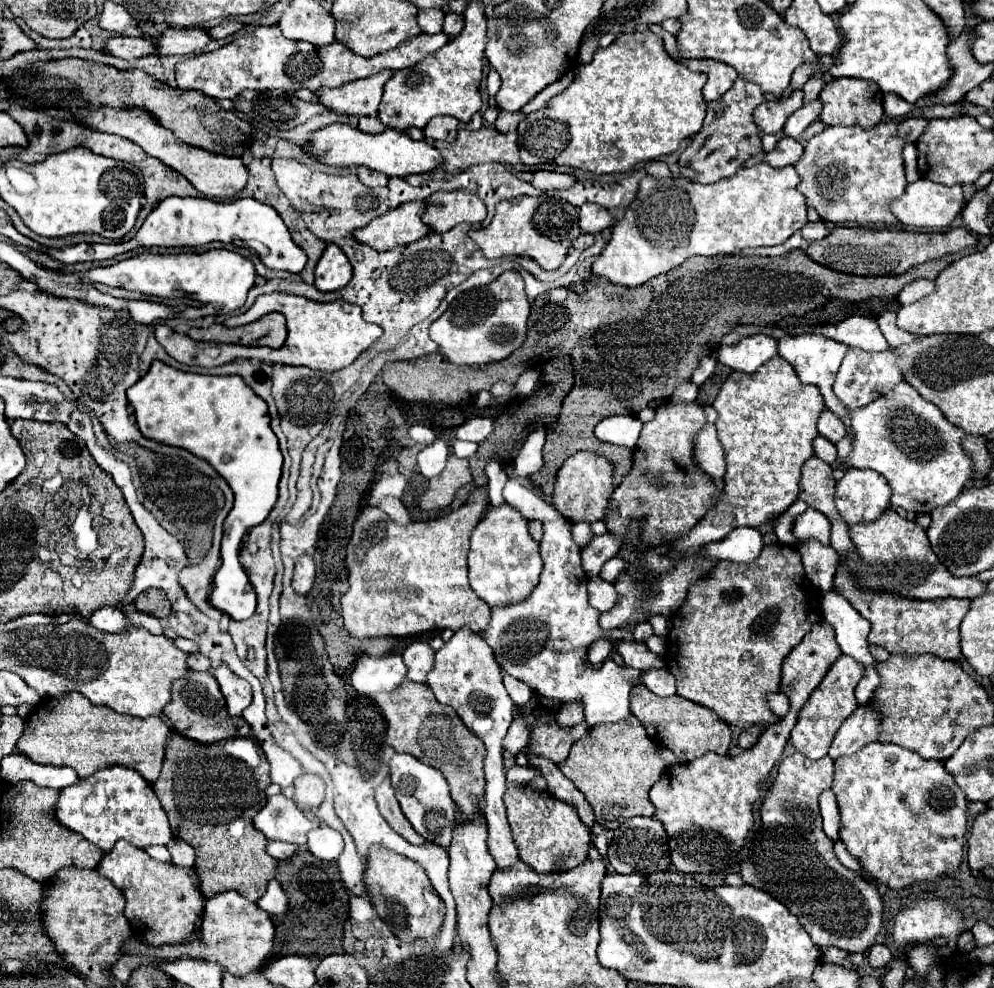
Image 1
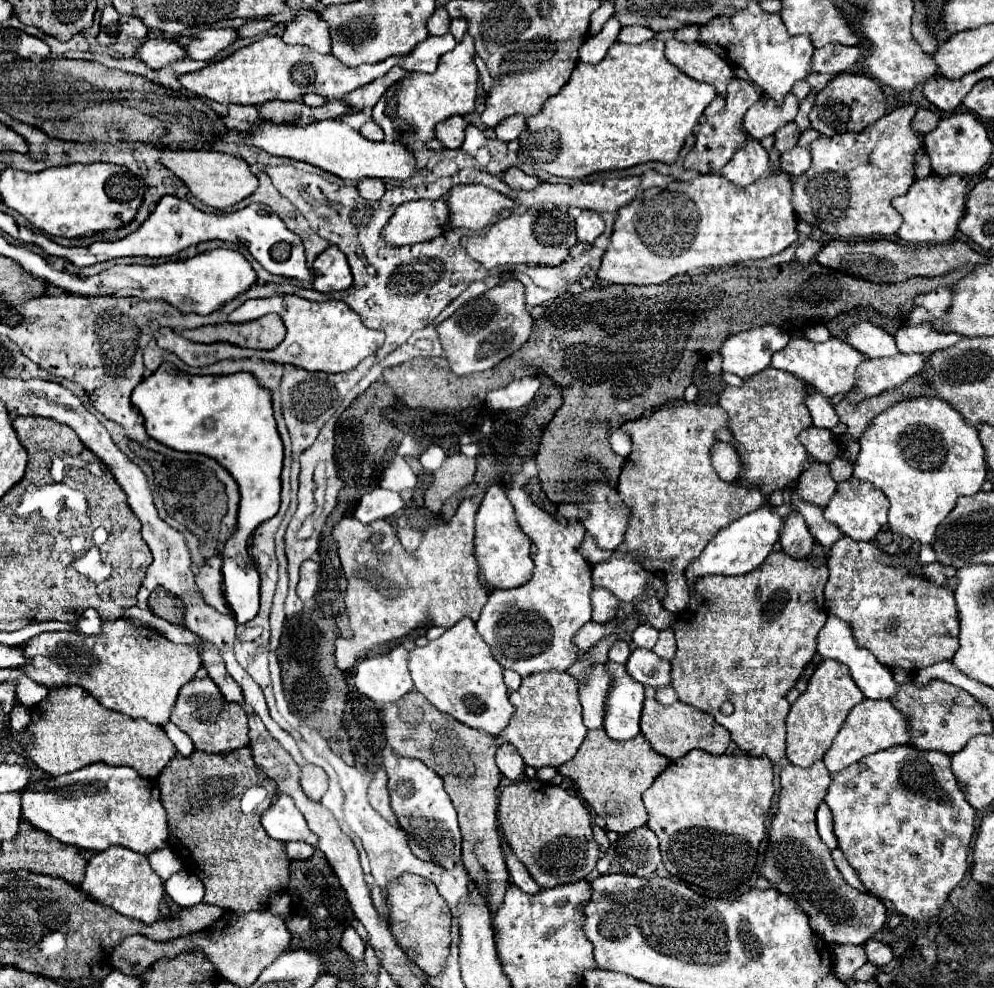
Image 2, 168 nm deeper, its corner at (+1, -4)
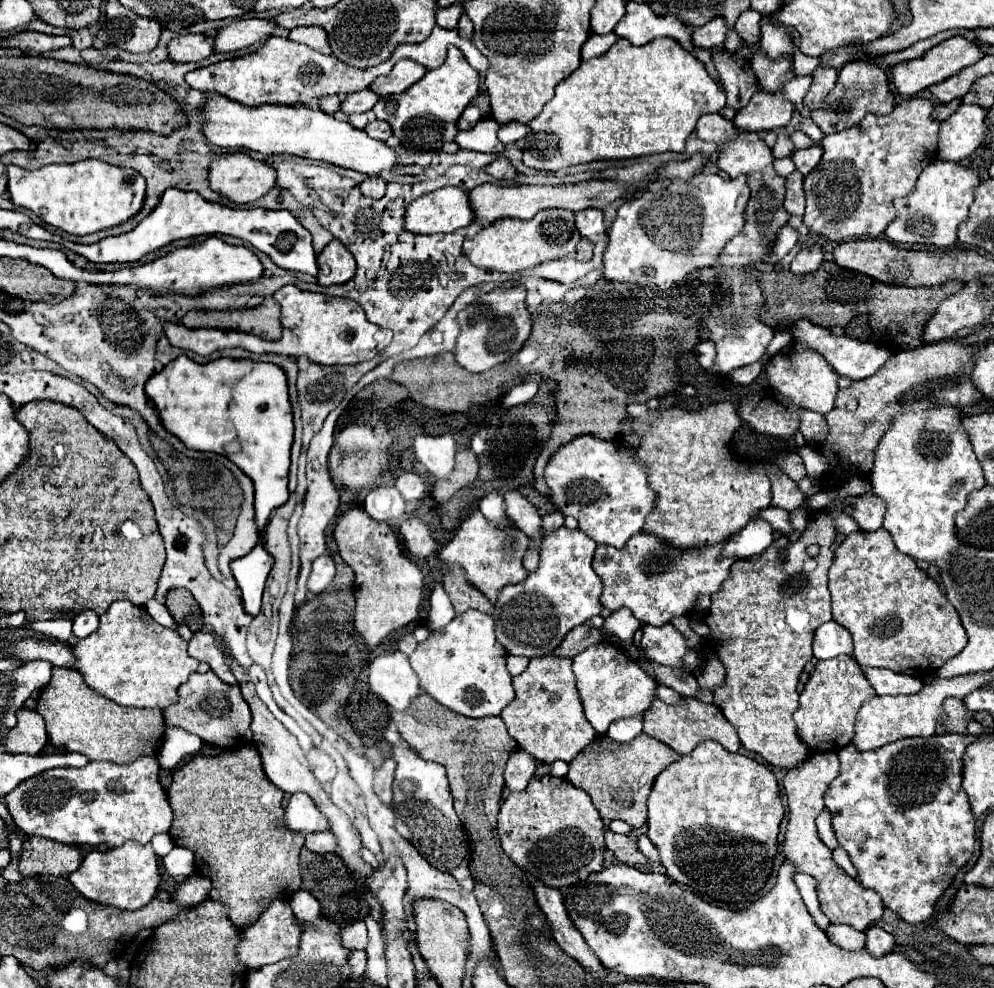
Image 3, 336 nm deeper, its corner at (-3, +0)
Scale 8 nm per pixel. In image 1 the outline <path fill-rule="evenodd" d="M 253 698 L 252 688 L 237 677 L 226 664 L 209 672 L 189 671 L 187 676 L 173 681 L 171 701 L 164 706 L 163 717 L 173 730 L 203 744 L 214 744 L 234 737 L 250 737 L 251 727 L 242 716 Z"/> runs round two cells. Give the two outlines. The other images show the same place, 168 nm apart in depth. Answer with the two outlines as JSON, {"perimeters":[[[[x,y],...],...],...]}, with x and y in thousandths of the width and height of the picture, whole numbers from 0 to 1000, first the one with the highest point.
{"perimeters":[[[[227,672],[218,673],[211,678],[212,683],[217,686],[230,725],[242,726],[245,718],[252,714],[255,701],[254,696],[245,687],[238,685]]],[[[190,679],[188,684],[174,689],[172,710],[165,715],[164,726],[174,739],[204,753],[215,753],[235,746],[252,746],[253,736],[244,726],[229,723],[227,709],[212,680]]]]}

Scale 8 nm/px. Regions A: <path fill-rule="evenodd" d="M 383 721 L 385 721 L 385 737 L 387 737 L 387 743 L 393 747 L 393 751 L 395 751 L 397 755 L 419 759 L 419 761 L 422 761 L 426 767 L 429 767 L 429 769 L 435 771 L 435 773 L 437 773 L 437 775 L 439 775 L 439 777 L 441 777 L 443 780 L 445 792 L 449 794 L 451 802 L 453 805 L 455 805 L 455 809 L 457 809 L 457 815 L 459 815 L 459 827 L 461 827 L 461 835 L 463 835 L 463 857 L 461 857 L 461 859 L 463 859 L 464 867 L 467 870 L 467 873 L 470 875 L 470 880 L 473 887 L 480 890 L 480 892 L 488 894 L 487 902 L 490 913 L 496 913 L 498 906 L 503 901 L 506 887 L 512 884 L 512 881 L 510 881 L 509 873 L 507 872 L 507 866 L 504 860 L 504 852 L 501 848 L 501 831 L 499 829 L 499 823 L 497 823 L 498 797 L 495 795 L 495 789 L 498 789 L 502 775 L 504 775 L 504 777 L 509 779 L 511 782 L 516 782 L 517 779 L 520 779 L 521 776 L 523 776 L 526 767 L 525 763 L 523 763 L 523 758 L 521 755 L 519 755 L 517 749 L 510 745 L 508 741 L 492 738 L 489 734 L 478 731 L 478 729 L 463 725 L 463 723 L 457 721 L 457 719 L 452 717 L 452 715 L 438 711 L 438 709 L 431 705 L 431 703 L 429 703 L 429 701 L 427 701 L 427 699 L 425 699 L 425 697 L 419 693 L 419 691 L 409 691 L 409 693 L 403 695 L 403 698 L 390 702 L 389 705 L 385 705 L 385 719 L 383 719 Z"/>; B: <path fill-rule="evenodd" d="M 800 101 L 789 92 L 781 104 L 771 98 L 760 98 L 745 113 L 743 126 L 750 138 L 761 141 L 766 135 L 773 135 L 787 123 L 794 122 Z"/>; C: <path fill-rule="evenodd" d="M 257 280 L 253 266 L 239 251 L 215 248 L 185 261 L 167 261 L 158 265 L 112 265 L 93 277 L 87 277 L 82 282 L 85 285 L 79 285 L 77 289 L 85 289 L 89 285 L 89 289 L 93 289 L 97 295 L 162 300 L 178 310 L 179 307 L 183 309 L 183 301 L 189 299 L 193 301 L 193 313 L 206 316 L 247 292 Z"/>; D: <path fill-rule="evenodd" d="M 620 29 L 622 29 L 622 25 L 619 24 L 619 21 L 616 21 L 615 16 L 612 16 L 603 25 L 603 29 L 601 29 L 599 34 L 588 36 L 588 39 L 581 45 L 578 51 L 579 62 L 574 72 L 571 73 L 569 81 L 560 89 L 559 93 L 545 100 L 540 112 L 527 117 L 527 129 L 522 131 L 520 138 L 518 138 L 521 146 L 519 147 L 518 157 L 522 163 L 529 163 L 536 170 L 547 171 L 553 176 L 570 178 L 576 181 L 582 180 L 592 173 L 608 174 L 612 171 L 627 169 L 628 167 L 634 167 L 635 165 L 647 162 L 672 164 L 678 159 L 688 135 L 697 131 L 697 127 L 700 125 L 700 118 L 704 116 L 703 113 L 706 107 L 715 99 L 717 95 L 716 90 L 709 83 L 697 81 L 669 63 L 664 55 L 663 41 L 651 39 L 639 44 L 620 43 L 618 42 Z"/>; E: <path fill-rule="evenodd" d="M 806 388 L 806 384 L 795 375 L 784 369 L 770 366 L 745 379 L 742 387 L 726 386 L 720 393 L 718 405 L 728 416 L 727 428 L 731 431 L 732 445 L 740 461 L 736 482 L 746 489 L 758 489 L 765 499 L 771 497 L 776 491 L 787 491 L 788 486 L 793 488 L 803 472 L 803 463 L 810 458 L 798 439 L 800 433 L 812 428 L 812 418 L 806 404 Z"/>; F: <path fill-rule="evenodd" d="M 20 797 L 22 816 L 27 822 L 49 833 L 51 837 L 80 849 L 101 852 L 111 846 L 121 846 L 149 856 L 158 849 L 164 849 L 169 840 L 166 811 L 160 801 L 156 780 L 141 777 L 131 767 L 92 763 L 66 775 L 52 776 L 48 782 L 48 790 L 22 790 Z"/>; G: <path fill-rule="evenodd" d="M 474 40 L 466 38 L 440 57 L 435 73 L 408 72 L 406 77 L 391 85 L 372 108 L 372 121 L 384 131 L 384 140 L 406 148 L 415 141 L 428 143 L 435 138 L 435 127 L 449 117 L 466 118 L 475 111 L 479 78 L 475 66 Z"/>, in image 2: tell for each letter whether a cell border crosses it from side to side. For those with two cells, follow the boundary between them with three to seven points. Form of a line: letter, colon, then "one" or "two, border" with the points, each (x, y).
A: two, border (499, 740), (495, 751), (495, 764), (502, 774)
B: one
C: one
D: two, border (617, 42), (595, 64), (579, 62)
E: one
F: one
G: one

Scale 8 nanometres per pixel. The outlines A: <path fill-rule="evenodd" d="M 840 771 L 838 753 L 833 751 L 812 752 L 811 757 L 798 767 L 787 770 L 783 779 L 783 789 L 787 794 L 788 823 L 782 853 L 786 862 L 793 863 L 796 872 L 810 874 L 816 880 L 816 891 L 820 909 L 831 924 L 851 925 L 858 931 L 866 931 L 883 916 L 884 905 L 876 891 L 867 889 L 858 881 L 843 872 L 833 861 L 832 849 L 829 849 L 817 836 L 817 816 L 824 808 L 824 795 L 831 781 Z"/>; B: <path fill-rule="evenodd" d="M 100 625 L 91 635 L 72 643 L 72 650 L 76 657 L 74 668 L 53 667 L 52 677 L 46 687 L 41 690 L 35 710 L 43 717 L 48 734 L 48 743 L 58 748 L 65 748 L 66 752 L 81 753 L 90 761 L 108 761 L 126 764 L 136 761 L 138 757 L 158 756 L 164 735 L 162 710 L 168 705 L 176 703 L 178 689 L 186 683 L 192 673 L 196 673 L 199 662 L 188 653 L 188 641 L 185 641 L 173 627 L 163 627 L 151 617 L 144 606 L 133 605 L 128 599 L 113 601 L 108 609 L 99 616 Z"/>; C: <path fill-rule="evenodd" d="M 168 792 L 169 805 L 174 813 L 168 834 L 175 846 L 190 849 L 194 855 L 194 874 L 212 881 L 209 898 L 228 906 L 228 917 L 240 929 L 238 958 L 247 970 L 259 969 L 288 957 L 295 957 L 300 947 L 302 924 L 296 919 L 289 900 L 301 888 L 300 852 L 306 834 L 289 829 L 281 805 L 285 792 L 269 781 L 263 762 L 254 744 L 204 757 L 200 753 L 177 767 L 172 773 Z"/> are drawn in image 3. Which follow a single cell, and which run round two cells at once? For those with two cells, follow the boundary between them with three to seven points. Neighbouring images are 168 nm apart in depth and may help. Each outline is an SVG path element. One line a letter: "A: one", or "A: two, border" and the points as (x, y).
A: one
B: two, border (74, 667), (87, 684), (118, 704), (149, 708), (158, 707), (161, 710)
C: two, border (287, 902), (277, 898), (252, 924), (240, 930)

